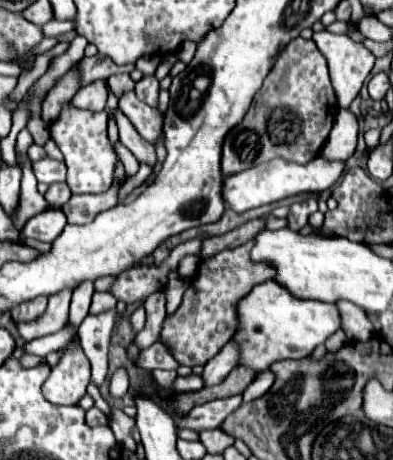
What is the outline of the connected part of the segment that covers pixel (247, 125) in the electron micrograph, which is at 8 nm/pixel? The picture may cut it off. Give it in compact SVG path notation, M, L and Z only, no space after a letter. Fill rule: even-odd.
M301 36L293 38L277 56L261 90L253 98L253 104L249 112L245 114L243 122L237 124L233 130L229 130L229 134L225 136L223 156L221 156L223 176L247 170L249 166L255 166L273 158L285 158L299 164L307 164L313 156L321 152L321 146L325 144L333 128L337 110L339 106L337 106L337 98L333 94L333 86L329 80L325 56L317 50L317 44L313 40L305 40ZM279 108L293 110L293 114L301 120L301 126L293 124L291 132L289 128L285 130L279 128L279 132L283 132L281 138L285 140L277 140L279 136L271 132L269 128L273 112Z

